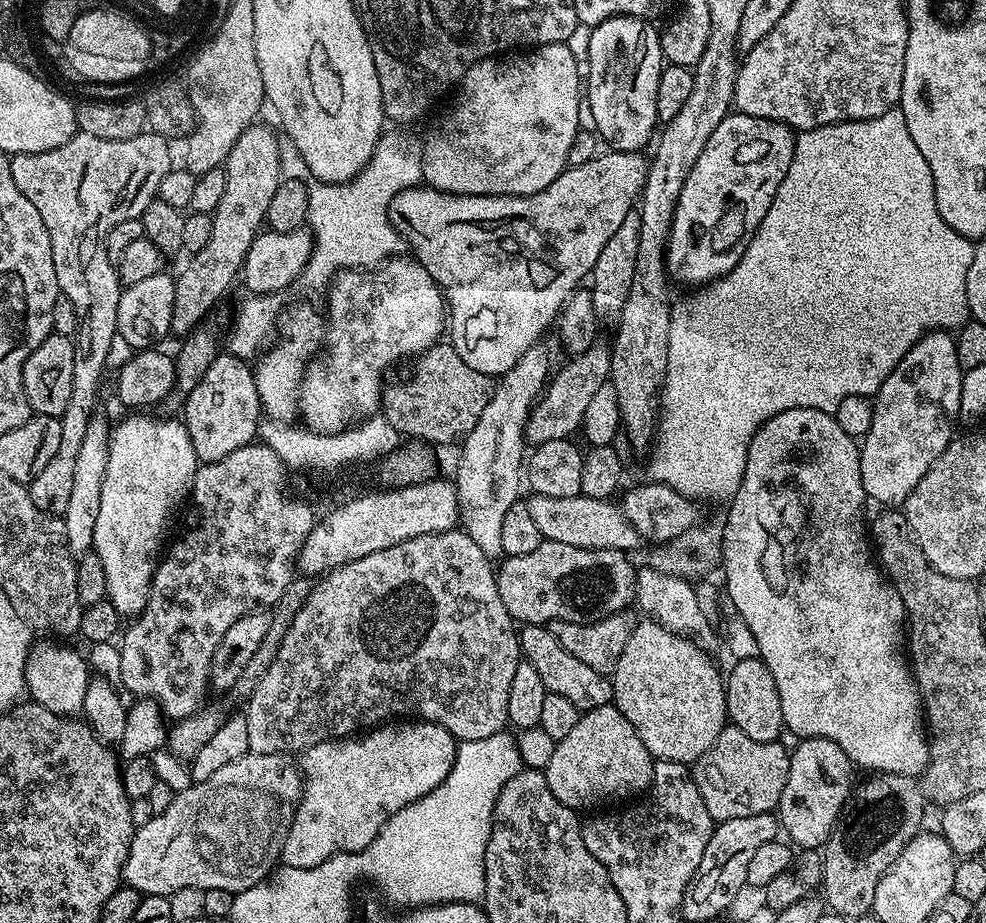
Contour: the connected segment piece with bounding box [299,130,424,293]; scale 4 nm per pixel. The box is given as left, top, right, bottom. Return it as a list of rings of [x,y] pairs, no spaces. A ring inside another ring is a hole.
[[[404,130],[385,131],[376,143],[370,162],[352,180],[345,184],[308,184],[308,219],[306,227],[312,234],[312,253],[306,262],[304,272],[299,278],[301,285],[305,284],[314,291],[323,293],[338,272],[345,270],[371,270],[386,260],[393,259],[405,251],[406,242],[400,237],[400,231],[392,225],[388,217],[390,202],[407,188],[417,187],[424,179],[424,153],[421,141],[407,136]]]

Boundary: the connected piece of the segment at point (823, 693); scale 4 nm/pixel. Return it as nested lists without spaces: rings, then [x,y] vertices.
[[[791,408],[790,410],[782,410],[777,416],[771,416],[761,428],[754,434],[754,438],[750,442],[750,446],[746,450],[746,470],[742,478],[742,486],[738,486],[735,496],[732,497],[727,505],[728,517],[722,520],[724,530],[724,542],[722,545],[722,569],[724,568],[724,584],[728,587],[728,600],[733,604],[735,615],[740,617],[742,622],[746,622],[746,626],[750,626],[750,634],[754,634],[755,640],[758,641],[758,650],[760,651],[759,660],[770,670],[770,674],[774,674],[774,686],[778,686],[778,699],[782,701],[782,718],[784,719],[784,727],[790,733],[793,732],[796,738],[826,738],[830,742],[837,744],[844,751],[848,759],[852,761],[857,769],[868,768],[869,773],[873,772],[889,772],[890,774],[902,774],[919,778],[923,776],[926,766],[928,765],[928,740],[926,739],[926,717],[922,711],[922,701],[920,692],[916,689],[916,681],[913,677],[910,667],[910,660],[904,651],[906,648],[906,624],[904,614],[904,603],[902,598],[892,587],[891,583],[886,582],[882,575],[881,569],[878,567],[877,561],[874,559],[873,549],[870,547],[870,532],[866,527],[866,516],[864,520],[864,504],[866,505],[866,497],[864,487],[862,486],[862,466],[860,465],[860,449],[857,441],[850,435],[846,434],[846,430],[842,430],[842,426],[838,426],[835,415],[822,410],[814,410],[813,408]]]

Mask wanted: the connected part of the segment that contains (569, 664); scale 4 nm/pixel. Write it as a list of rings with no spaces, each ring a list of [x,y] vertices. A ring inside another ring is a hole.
[[[526,624],[519,629],[520,655],[538,672],[547,693],[566,698],[577,707],[579,713],[597,710],[613,703],[612,682],[609,677],[598,674],[598,670],[586,666],[586,662],[574,658],[570,650],[562,647],[562,642],[554,638],[551,627],[542,624]]]

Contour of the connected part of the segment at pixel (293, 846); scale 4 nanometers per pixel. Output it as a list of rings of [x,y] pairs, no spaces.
[[[408,718],[403,722],[385,722],[355,738],[337,738],[305,748],[298,760],[302,777],[300,805],[296,807],[280,851],[283,867],[288,870],[313,868],[339,852],[360,852],[370,846],[391,816],[410,806],[410,802],[418,802],[418,798],[430,794],[434,786],[443,782],[454,766],[457,747],[456,737],[442,725]]]

